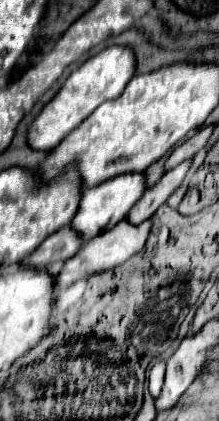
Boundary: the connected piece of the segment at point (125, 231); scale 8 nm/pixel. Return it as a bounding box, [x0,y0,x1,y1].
[56,218,152,288]

